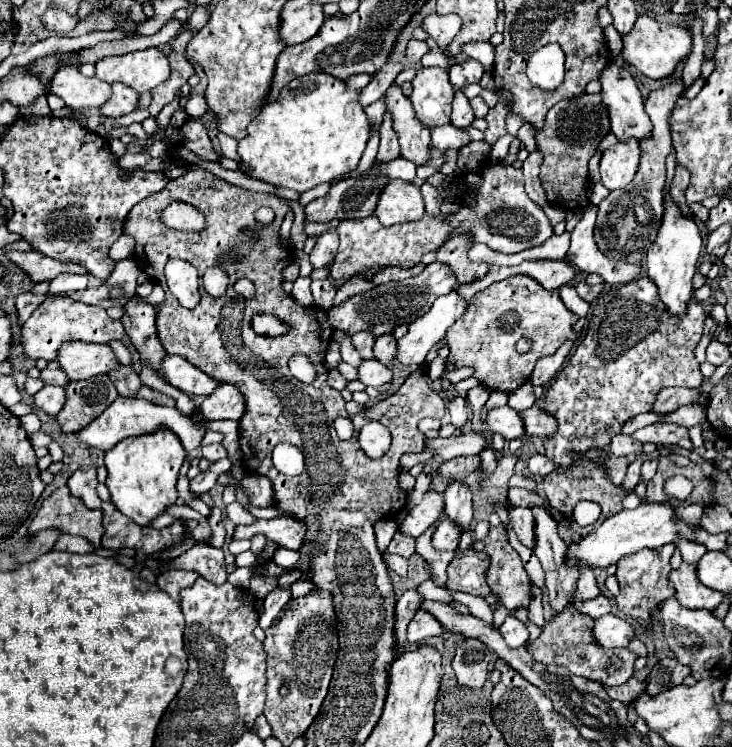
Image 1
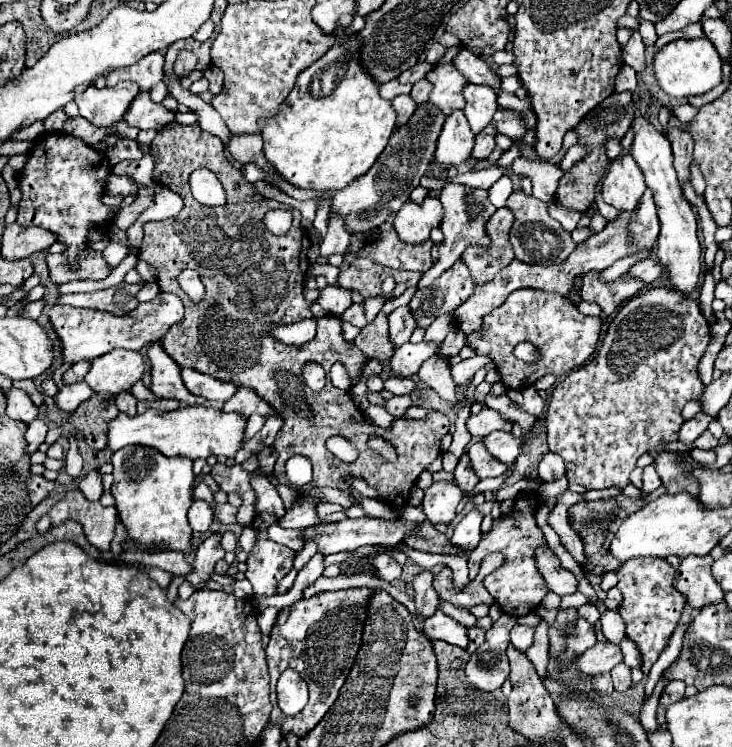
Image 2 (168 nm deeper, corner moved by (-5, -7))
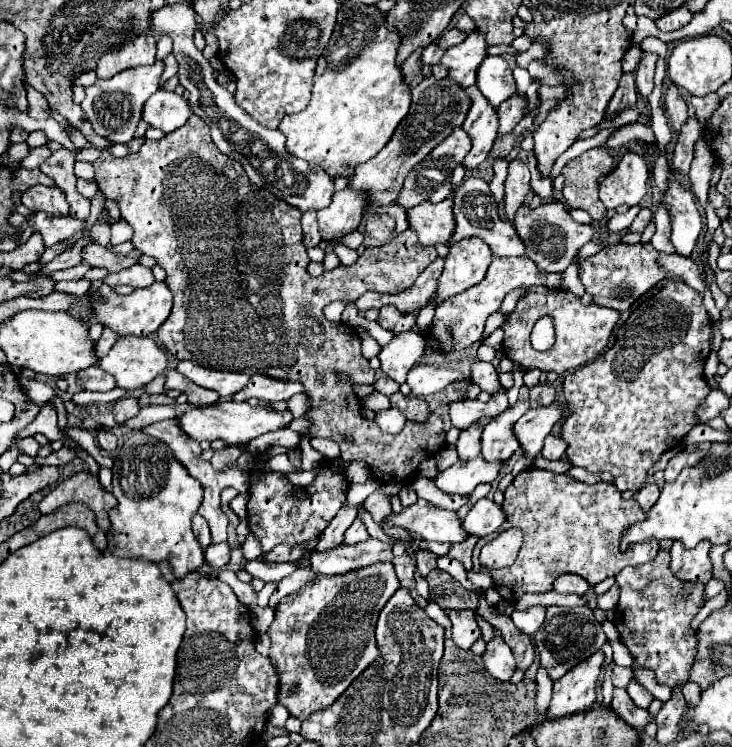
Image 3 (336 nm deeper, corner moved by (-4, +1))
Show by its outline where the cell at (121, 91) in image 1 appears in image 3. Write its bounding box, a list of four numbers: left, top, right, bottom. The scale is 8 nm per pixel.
[142,90,192,132]

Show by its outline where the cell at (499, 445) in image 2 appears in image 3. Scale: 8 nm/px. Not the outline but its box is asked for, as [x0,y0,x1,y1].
[514,404,562,458]

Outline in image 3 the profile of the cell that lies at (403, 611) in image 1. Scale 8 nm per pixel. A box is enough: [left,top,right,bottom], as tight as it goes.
[416,550,438,576]

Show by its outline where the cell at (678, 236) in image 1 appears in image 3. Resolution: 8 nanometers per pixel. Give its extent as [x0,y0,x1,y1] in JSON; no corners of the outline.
[660,168,702,256]

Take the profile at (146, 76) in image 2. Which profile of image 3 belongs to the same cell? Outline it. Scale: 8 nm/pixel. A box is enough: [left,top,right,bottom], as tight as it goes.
[96,36,156,78]

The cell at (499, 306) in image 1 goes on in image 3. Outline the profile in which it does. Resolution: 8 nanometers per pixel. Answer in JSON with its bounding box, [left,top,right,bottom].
[500,286,620,374]

